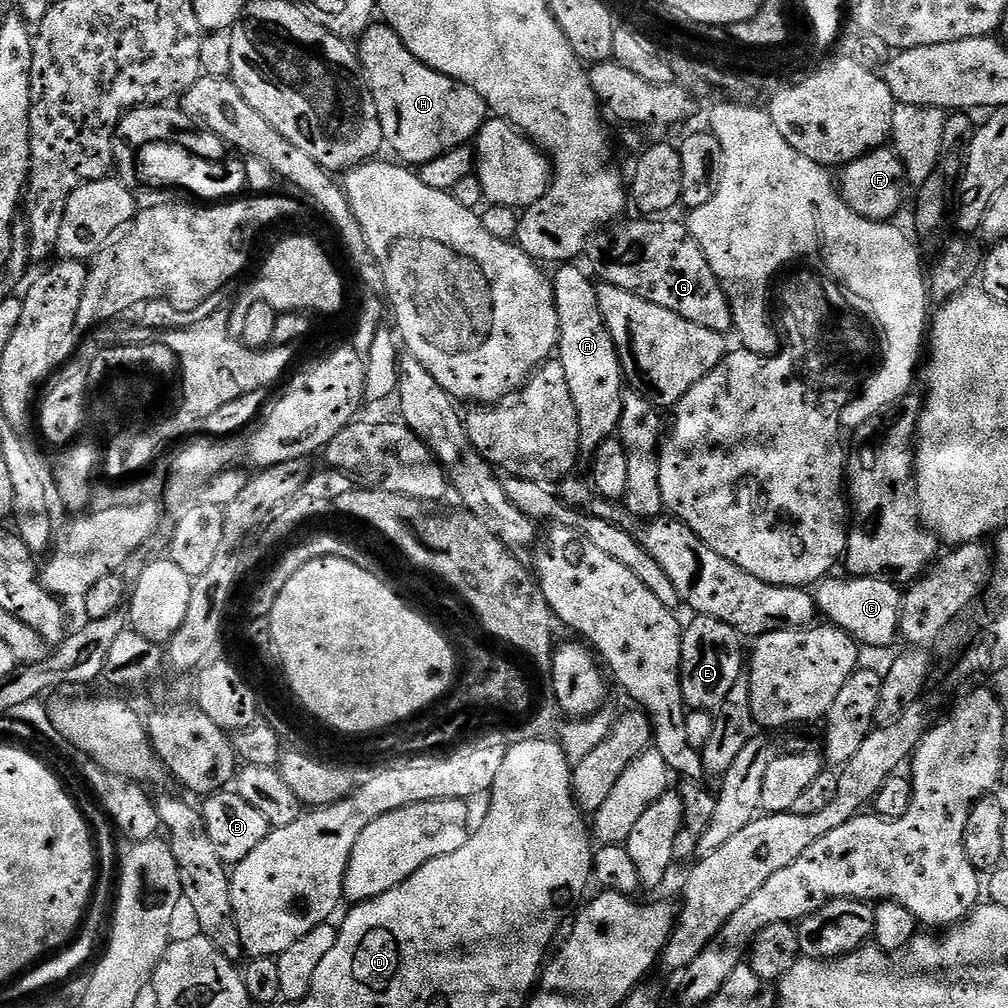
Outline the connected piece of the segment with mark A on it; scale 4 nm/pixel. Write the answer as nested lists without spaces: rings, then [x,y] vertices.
[[[568,262],[557,267],[552,289],[560,327],[558,359],[562,370],[566,370],[566,386],[570,386],[574,410],[578,410],[578,464],[581,469],[588,470],[592,467],[592,457],[595,456],[598,446],[617,435],[624,409],[626,381],[618,350],[614,346],[614,338],[610,338],[610,330],[606,330],[602,310],[598,310],[598,294],[593,277],[588,277],[582,269],[575,268],[576,266],[575,263]]]

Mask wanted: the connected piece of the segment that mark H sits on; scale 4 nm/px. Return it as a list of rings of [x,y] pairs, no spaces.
[[[369,24],[364,35],[359,37],[358,55],[360,65],[364,67],[364,77],[368,80],[368,89],[374,94],[374,102],[378,106],[385,145],[389,149],[392,147],[405,165],[419,166],[458,146],[468,144],[484,125],[484,121],[489,119],[488,103],[474,89],[457,80],[451,80],[446,74],[435,72],[430,66],[414,58],[414,54],[406,50],[402,38],[398,38],[398,34],[389,24]]]

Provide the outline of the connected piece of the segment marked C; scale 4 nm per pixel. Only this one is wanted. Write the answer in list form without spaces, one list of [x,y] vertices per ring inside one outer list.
[[[848,576],[844,580],[825,578],[815,585],[817,609],[829,616],[835,627],[848,633],[861,645],[888,648],[900,636],[900,602],[902,592],[893,581],[878,576]]]

